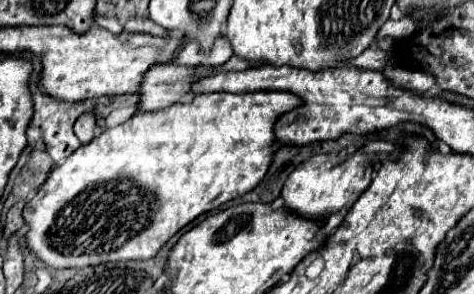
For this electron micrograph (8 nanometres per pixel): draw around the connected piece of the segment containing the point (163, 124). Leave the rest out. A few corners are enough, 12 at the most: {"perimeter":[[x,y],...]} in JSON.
{"perimeter":[[297,96],[137,112],[25,206],[55,268],[155,256],[251,192]]}

